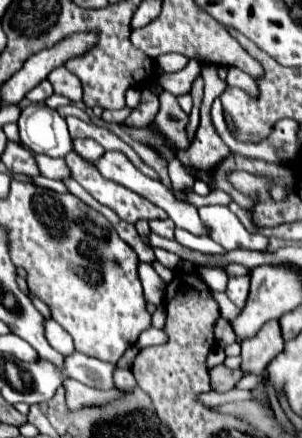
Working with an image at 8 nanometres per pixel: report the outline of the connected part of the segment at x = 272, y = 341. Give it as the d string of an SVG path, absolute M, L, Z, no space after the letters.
M278 320L266 322L254 338L242 342L242 364L240 370L244 374L262 374L266 364L278 356L284 348L284 340L280 334Z

